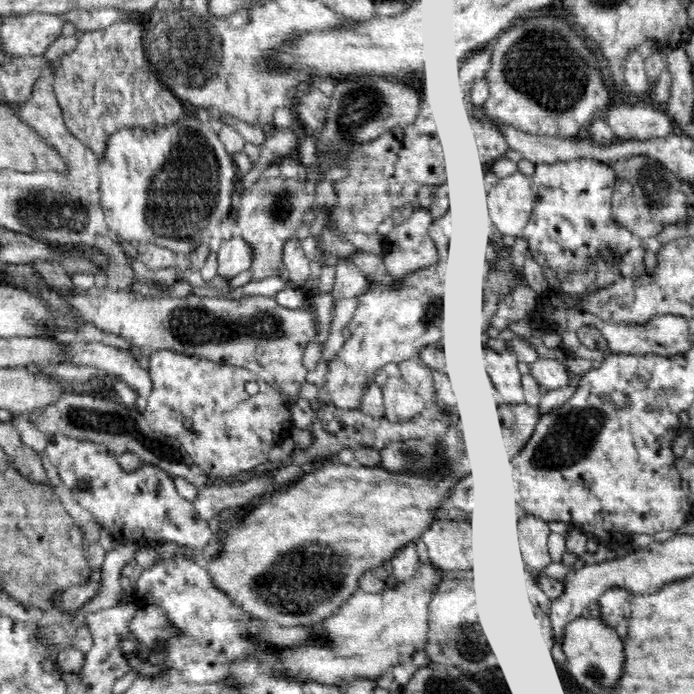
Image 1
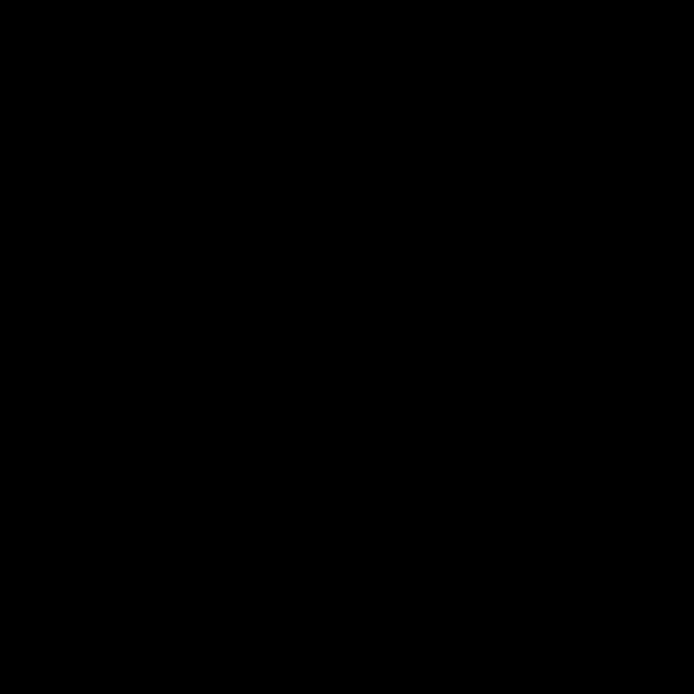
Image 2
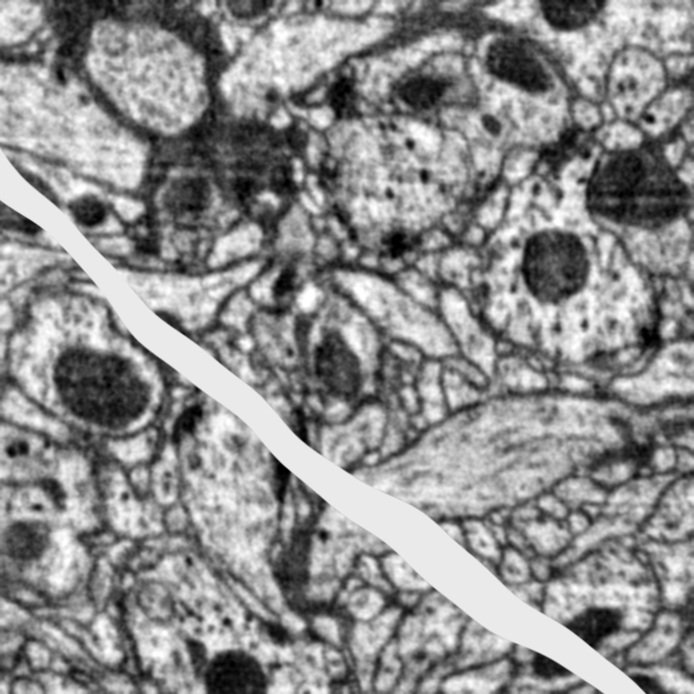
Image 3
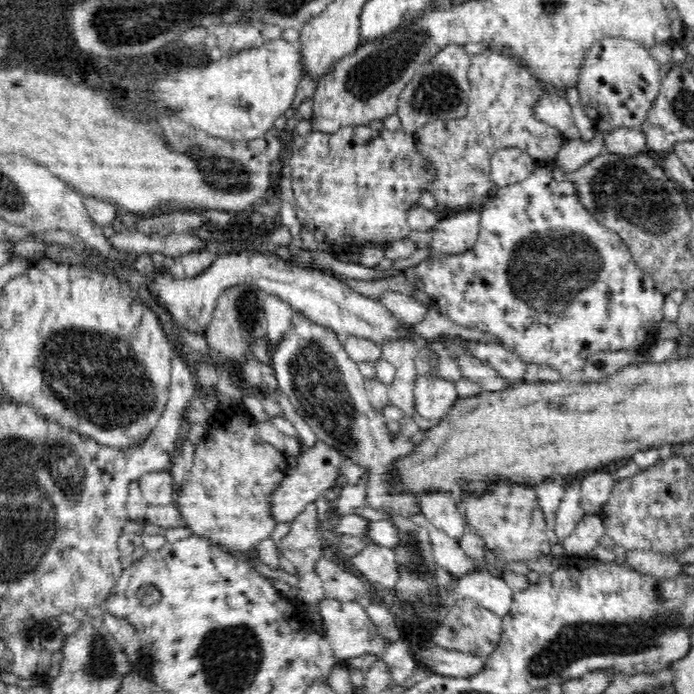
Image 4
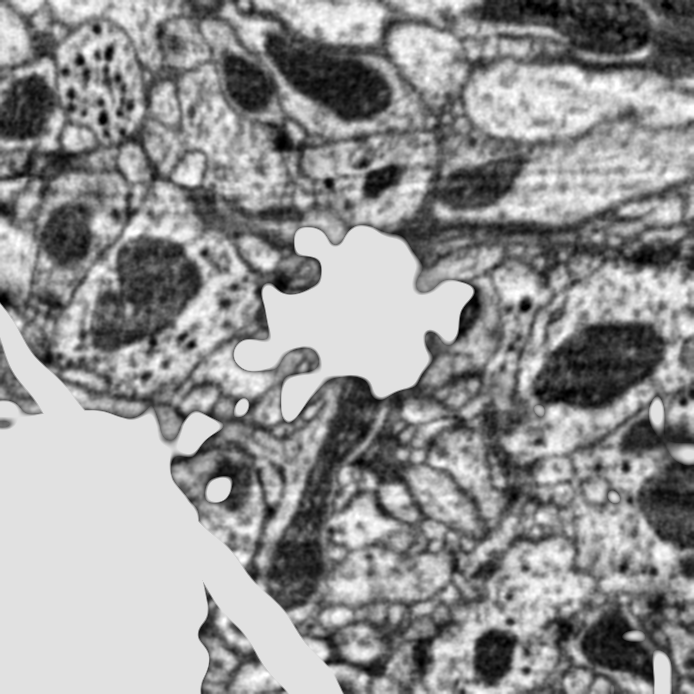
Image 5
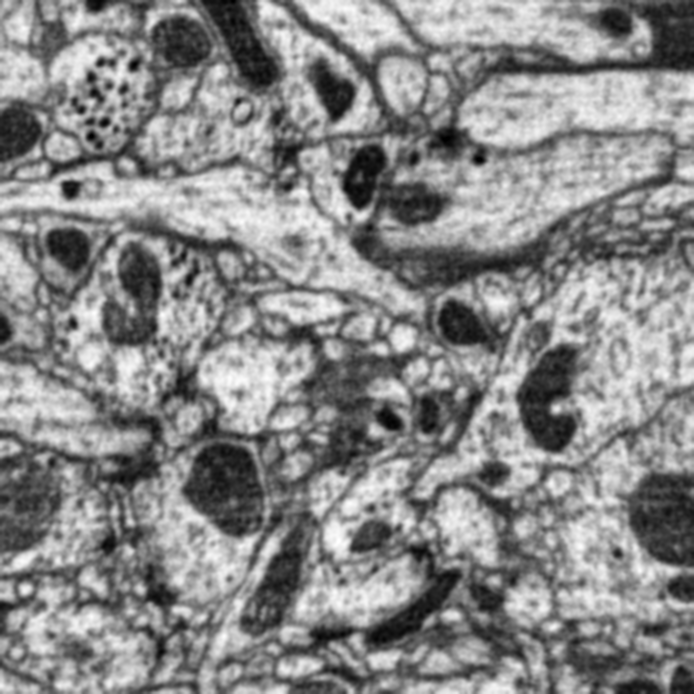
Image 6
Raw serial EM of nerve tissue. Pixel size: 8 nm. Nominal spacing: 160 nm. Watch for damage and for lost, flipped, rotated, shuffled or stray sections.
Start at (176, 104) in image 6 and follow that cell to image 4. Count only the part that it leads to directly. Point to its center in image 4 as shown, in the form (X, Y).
(553, 110)

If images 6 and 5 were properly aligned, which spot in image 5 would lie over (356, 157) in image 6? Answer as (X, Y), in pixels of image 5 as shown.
(392, 154)

